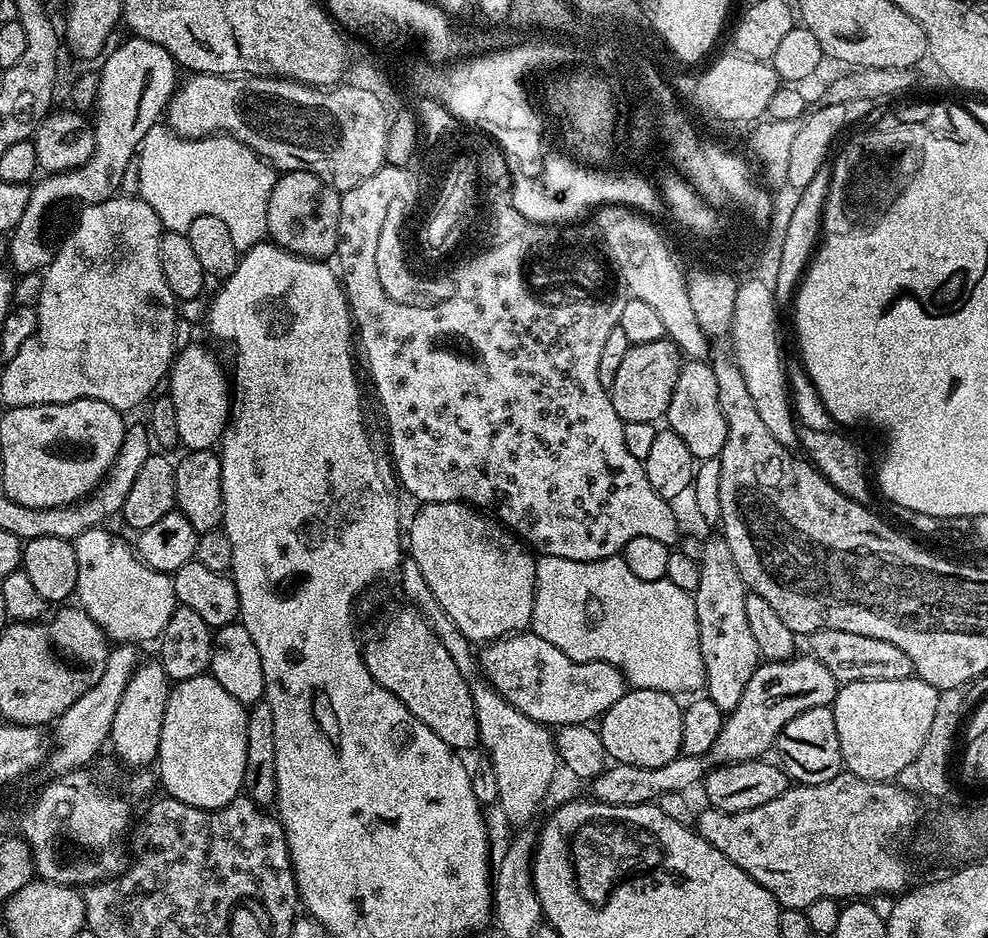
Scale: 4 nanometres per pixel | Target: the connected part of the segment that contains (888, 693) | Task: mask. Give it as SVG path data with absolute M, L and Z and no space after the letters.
M909 678L894 682L850 682L840 684L830 705L834 714L834 726L838 726L838 742L842 750L844 768L863 780L892 782L899 772L915 765L918 750L926 742L926 733L934 722L934 710L938 707L940 692L925 680Z

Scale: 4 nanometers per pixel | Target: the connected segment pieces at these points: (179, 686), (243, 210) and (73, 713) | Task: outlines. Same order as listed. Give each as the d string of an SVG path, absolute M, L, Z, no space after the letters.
M205 674L198 678L186 678L185 680L175 681L171 685L168 701L166 702L166 714L162 718L162 738L160 739L160 755L158 757L158 765L160 764L160 776L158 772L158 780L164 783L164 788L169 797L178 802L186 802L186 806L194 806L195 808L205 808L213 812L215 808L224 808L235 796L241 795L244 788L244 771L246 770L246 730L249 709L245 705L239 704L230 694L226 694L226 690L222 690L222 686L218 686L218 682L211 674Z
M163 123L155 124L140 144L139 153L134 160L134 172L135 168L136 184L140 187L138 195L153 208L154 214L158 214L165 230L187 233L194 218L202 214L214 214L214 218L222 218L222 222L226 222L236 251L241 254L249 252L268 236L266 210L270 206L270 190L274 190L276 185L277 169L254 150L250 150L250 146L238 142L234 137L217 134L203 136L201 140L185 140Z
M116 644L108 653L108 669L102 674L102 678L98 678L98 682L94 686L90 686L90 690L86 690L86 694L82 694L82 698L78 698L78 702L74 702L74 706L70 706L70 710L66 710L60 715L60 719L55 721L56 740L51 745L46 768L52 776L60 776L64 772L74 772L88 766L96 751L100 747L109 743L112 734L112 723L114 722L114 710L118 710L118 702L122 700L122 690L126 690L126 682L130 682L130 678L134 674L137 664L141 663L142 656L136 653L137 645Z

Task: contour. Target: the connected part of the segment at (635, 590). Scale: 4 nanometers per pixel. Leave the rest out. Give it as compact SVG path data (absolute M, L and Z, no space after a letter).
M620 554L590 562L541 555L536 562L536 593L530 631L558 646L558 650L574 662L610 662L632 688L696 694L705 687L693 593L681 590L666 578L642 582L642 578L630 574L630 566L626 566Z

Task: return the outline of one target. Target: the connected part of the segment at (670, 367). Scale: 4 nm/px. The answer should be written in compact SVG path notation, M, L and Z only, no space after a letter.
M665 338L658 342L642 342L633 344L626 350L626 358L618 365L618 374L614 374L614 386L610 395L614 402L614 410L618 410L618 418L625 424L630 422L656 422L667 417L670 398L674 394L674 386L678 382L682 353L671 340Z

